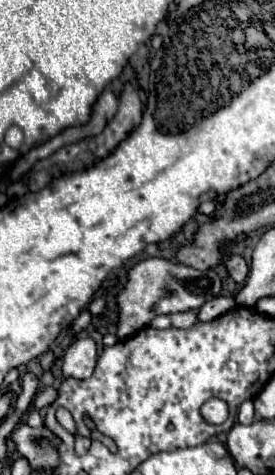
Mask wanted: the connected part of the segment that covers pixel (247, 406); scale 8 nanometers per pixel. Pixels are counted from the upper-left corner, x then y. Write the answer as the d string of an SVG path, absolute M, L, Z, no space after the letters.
M243 401L241 407L239 407L239 423L251 425L253 421L255 421L255 415L253 415L253 401Z

